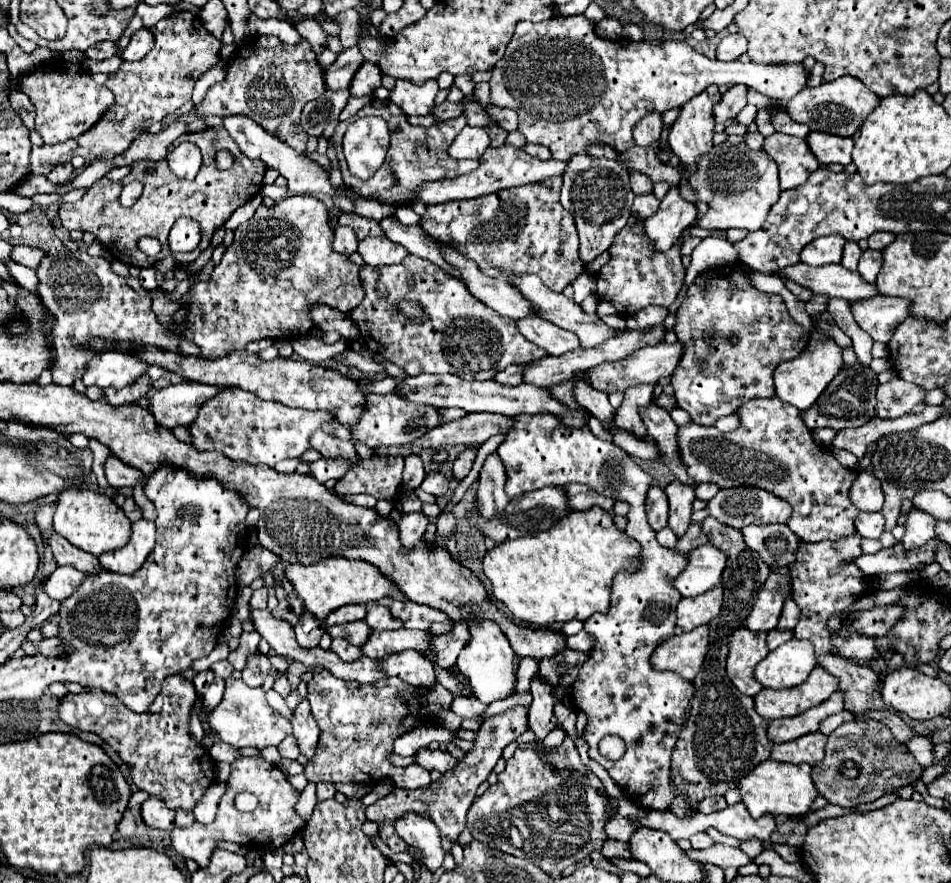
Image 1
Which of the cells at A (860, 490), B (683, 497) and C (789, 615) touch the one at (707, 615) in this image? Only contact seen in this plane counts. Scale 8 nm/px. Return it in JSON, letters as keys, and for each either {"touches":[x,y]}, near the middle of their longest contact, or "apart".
{"A":"apart","B":"apart","C":"apart"}

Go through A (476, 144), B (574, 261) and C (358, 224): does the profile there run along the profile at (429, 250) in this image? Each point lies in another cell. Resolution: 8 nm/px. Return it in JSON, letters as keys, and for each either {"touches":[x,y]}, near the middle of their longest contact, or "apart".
{"A":"apart","B":{"touches":[428,233]},"C":{"touches":[381,228]}}

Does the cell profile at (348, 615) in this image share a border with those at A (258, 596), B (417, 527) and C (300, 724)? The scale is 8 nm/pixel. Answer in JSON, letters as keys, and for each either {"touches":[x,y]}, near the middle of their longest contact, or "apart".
{"A":"apart","B":"apart","C":"apart"}

